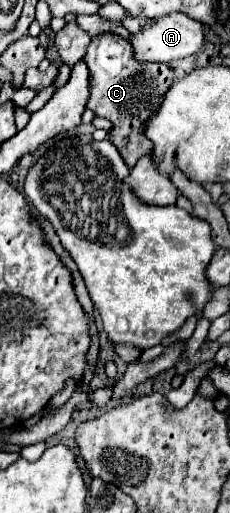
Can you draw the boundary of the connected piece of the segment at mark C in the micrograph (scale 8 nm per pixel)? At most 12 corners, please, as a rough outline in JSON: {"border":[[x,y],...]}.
{"border":[[94,37],[86,107],[114,123],[132,169],[152,143],[144,123],[172,85],[164,63],[138,63],[130,43]]}

